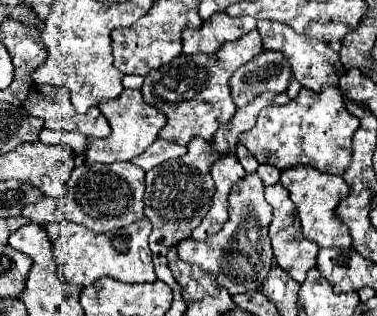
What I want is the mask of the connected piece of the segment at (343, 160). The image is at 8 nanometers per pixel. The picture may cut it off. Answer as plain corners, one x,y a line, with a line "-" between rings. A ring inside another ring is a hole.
324,85
320,93
302,87
288,105
262,109
256,127
242,133
240,143
258,159
258,163
268,163
278,169
288,169
288,165
310,165
324,173
344,175
350,165
350,143
356,129
358,119
348,113
338,87

